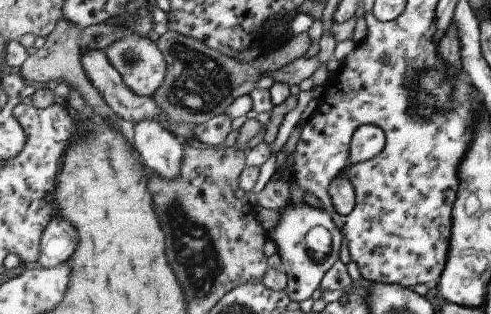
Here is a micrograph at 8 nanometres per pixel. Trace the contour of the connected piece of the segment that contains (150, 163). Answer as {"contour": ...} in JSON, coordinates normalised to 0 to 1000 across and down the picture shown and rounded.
{"contour":[[[293,379],[265,404],[265,427],[301,535],[340,570],[365,557],[377,462],[338,398],[318,379]]]}

